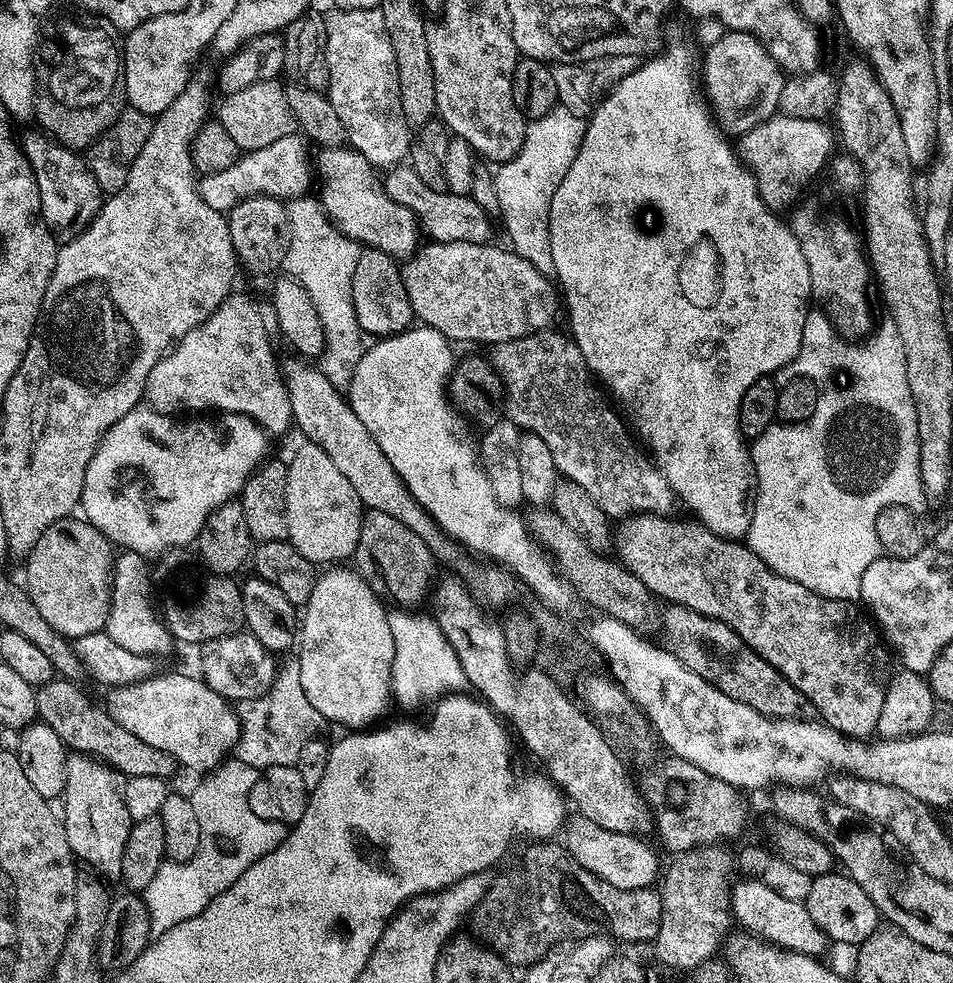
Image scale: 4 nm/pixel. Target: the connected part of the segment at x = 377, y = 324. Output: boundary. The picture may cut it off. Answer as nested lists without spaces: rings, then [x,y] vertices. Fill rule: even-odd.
[[[368,246],[361,251],[358,266],[354,266],[352,297],[354,298],[354,314],[358,314],[358,324],[371,337],[394,336],[413,323],[412,307],[404,289],[404,274],[401,265],[396,257],[388,256],[382,250]]]

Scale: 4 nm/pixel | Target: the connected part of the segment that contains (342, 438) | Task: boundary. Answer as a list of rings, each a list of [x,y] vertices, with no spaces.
[[[292,358],[282,368],[282,375],[288,385],[290,394],[290,410],[295,427],[305,441],[316,444],[326,452],[327,457],[338,466],[339,473],[350,482],[354,494],[365,509],[390,514],[390,518],[398,518],[402,526],[410,526],[414,534],[426,542],[433,557],[444,564],[456,564],[460,560],[461,545],[448,536],[435,522],[434,518],[410,494],[410,490],[398,478],[394,466],[390,466],[390,458],[382,454],[382,446],[374,442],[370,430],[362,426],[358,414],[354,414],[351,404],[348,403],[345,393],[328,381],[317,367],[310,365],[300,358]]]

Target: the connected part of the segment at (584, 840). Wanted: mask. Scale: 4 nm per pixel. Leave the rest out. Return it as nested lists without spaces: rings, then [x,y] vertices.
[[[579,814],[573,817],[573,820],[568,820],[566,824],[566,847],[569,854],[578,862],[578,866],[602,878],[602,882],[610,882],[610,886],[618,886],[622,890],[652,888],[657,883],[662,864],[656,861],[655,847],[652,849],[646,841],[639,840],[639,835],[631,832],[604,830],[602,826],[598,826],[598,822],[590,822],[590,818]]]

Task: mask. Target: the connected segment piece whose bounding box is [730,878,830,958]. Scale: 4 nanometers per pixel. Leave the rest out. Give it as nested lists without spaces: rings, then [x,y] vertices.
[[[744,878],[739,881],[741,884],[731,889],[731,915],[745,927],[747,933],[759,936],[766,942],[771,942],[779,947],[786,948],[791,952],[801,952],[803,956],[823,957],[824,947],[830,944],[829,938],[822,929],[816,925],[814,920],[810,918],[808,908],[804,905],[803,900],[798,902],[792,901],[790,898],[782,898],[782,894],[774,894],[774,890],[770,890],[770,886],[766,886],[763,879],[760,878]]]

